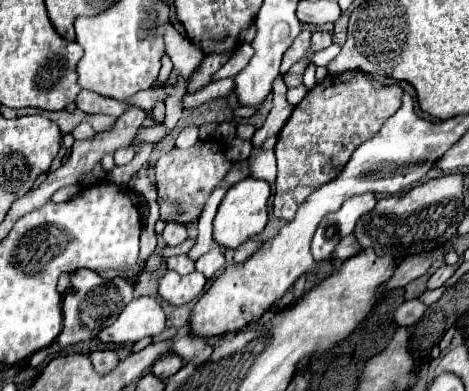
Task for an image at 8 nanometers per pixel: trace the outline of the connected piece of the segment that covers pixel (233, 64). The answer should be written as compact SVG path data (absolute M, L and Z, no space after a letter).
M240 44L238 50L234 50L234 56L212 76L212 80L222 80L222 78L234 78L254 56L254 48L250 44Z

